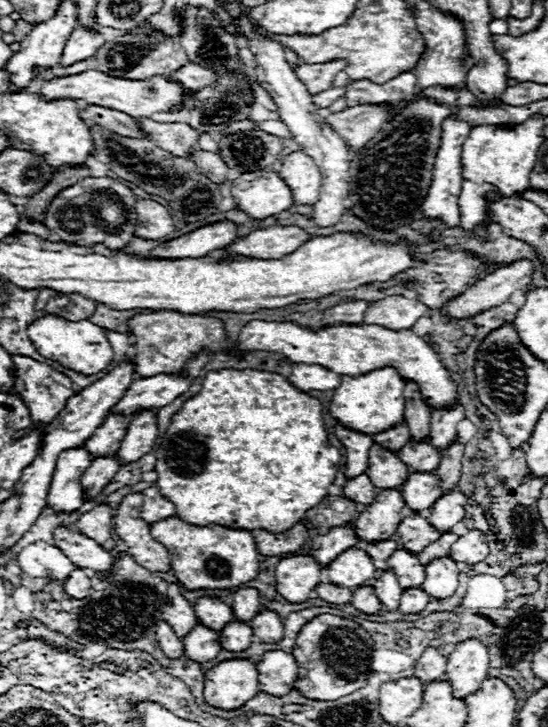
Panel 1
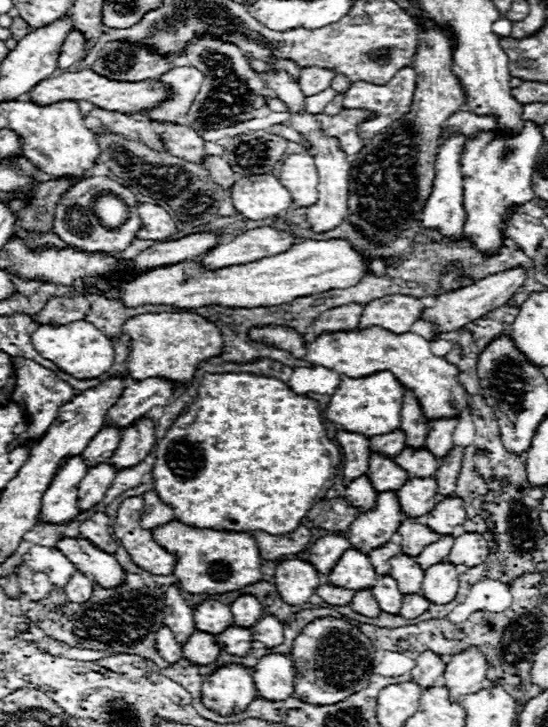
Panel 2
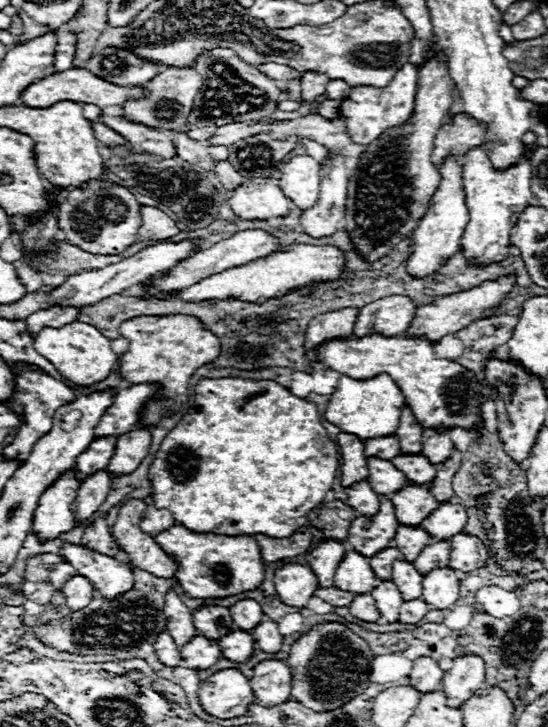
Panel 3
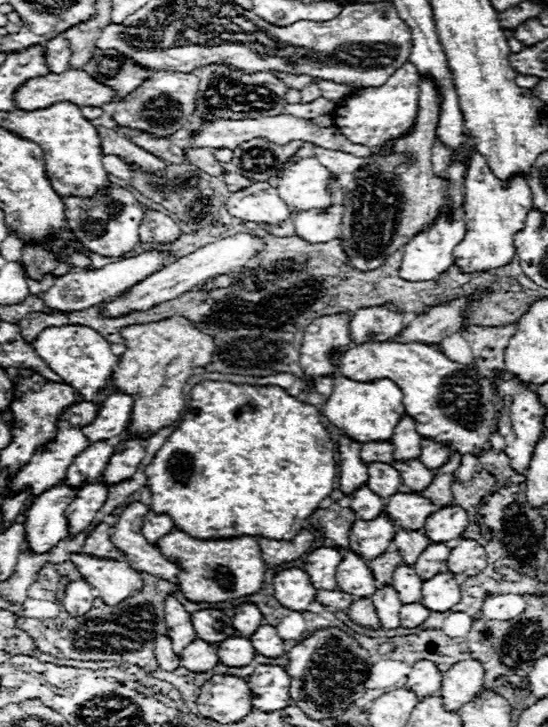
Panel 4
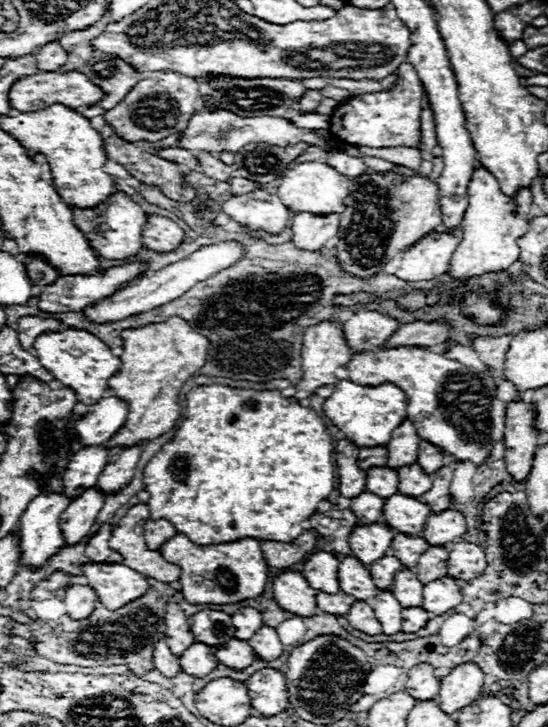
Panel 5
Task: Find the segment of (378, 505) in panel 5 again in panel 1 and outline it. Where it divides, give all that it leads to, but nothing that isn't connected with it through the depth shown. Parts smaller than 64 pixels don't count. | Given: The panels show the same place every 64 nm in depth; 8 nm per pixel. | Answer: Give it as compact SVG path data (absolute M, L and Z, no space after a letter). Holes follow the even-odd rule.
M360 474L360 476L350 478L350 480L346 482L342 496L346 496L348 500L352 500L352 502L356 502L356 504L368 506L368 504L374 502L376 494L378 494L378 488L370 482L370 478L368 478L366 474Z

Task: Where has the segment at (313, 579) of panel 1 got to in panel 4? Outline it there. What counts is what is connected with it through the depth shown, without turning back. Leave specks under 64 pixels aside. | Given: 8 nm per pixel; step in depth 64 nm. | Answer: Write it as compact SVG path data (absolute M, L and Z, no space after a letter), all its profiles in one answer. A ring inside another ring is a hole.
M288 568L274 576L274 596L282 606L294 612L308 612L310 602L314 602L316 588L304 570Z

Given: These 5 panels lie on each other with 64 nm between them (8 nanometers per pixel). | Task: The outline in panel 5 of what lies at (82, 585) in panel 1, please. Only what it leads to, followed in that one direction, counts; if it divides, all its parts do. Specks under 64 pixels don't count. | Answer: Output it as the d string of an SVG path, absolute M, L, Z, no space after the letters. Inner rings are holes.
M74 584L66 590L66 596L64 596L64 604L72 620L88 618L94 612L94 602L96 602L96 594L90 586Z

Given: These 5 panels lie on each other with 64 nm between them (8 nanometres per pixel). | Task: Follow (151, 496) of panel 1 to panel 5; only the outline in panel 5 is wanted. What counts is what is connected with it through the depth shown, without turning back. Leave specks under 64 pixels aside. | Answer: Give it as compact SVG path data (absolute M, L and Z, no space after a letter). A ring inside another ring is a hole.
M148 520L146 522L146 544L150 548L160 550L166 540L170 540L176 534L174 526L168 520Z

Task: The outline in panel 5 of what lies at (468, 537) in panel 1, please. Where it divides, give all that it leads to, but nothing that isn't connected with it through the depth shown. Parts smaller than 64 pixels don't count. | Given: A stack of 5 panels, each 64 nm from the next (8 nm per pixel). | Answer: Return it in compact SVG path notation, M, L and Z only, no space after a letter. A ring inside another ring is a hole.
M456 542L448 556L448 576L456 580L474 580L486 568L486 556L480 546Z

